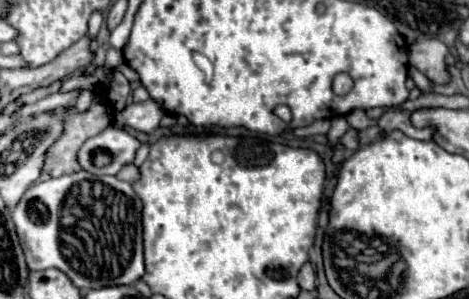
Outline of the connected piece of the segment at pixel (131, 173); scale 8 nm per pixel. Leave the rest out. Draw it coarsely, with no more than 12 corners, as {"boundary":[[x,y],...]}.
{"boundary":[[127,163],[117,177],[127,183],[139,179],[139,169]]}

